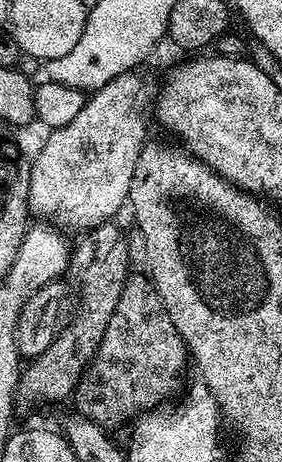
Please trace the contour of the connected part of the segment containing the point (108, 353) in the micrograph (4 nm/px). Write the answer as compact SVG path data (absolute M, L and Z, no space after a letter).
M146 278L134 279L123 288L97 358L77 388L78 414L108 428L158 408L162 399L178 389L179 374L189 363L189 348L164 312L159 296Z

